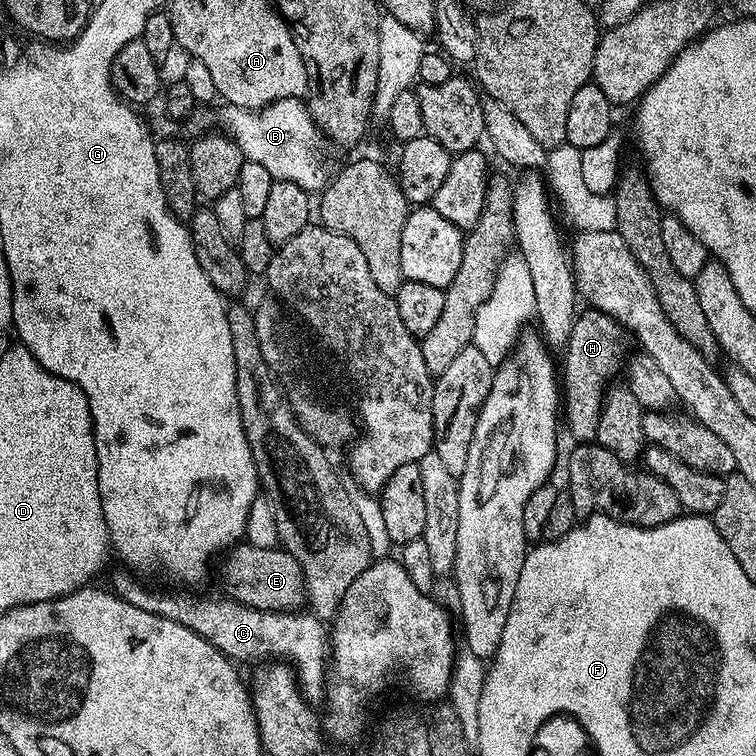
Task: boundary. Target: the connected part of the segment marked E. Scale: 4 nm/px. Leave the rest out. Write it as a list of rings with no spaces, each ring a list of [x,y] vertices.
[[[241,542],[235,545],[223,560],[220,584],[224,587],[225,597],[240,604],[249,604],[251,608],[263,612],[295,612],[305,607],[306,593],[302,566],[298,566],[295,558],[283,548],[279,546],[251,548],[248,542]]]

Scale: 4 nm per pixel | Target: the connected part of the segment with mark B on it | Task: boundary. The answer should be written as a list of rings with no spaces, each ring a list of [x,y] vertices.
[[[286,98],[259,110],[233,104],[224,104],[221,109],[219,127],[236,141],[245,160],[262,162],[262,166],[270,170],[273,180],[294,182],[294,186],[302,186],[309,194],[319,193],[327,185],[330,171],[324,157],[326,137],[312,120],[303,99]]]

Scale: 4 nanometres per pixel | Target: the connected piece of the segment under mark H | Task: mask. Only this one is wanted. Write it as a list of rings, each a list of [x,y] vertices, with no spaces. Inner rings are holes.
[[[587,310],[588,312],[581,311],[579,315],[576,317],[576,321],[574,322],[574,326],[570,330],[570,338],[568,339],[568,343],[566,347],[563,349],[562,355],[564,355],[564,364],[562,360],[562,410],[566,412],[566,416],[568,418],[568,432],[573,436],[573,441],[576,442],[592,442],[596,439],[596,431],[598,430],[598,418],[600,417],[600,411],[602,410],[602,406],[604,405],[604,398],[606,395],[606,385],[608,379],[611,378],[612,375],[615,374],[616,371],[621,371],[622,361],[625,359],[624,356],[624,344],[620,341],[620,332],[622,333],[621,325],[618,324],[615,320],[612,319],[611,316],[607,316],[606,313],[601,312],[599,310]]]

